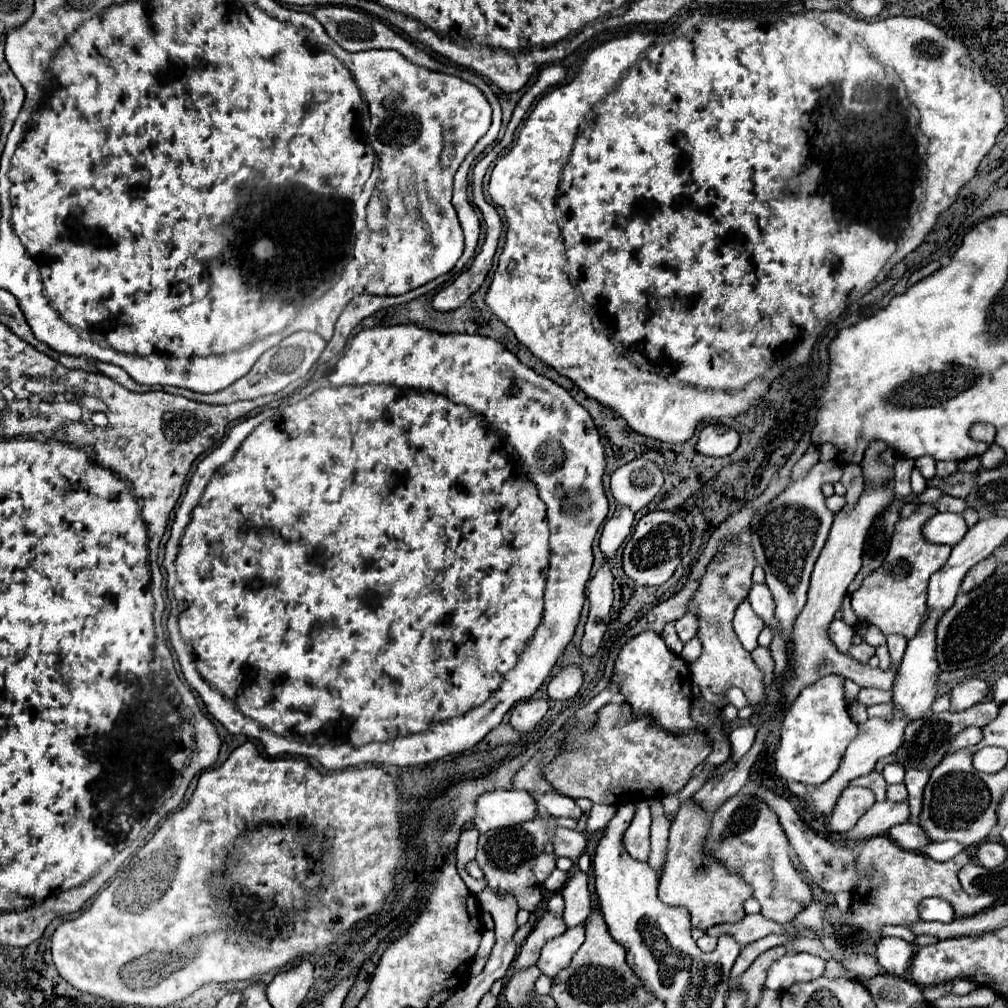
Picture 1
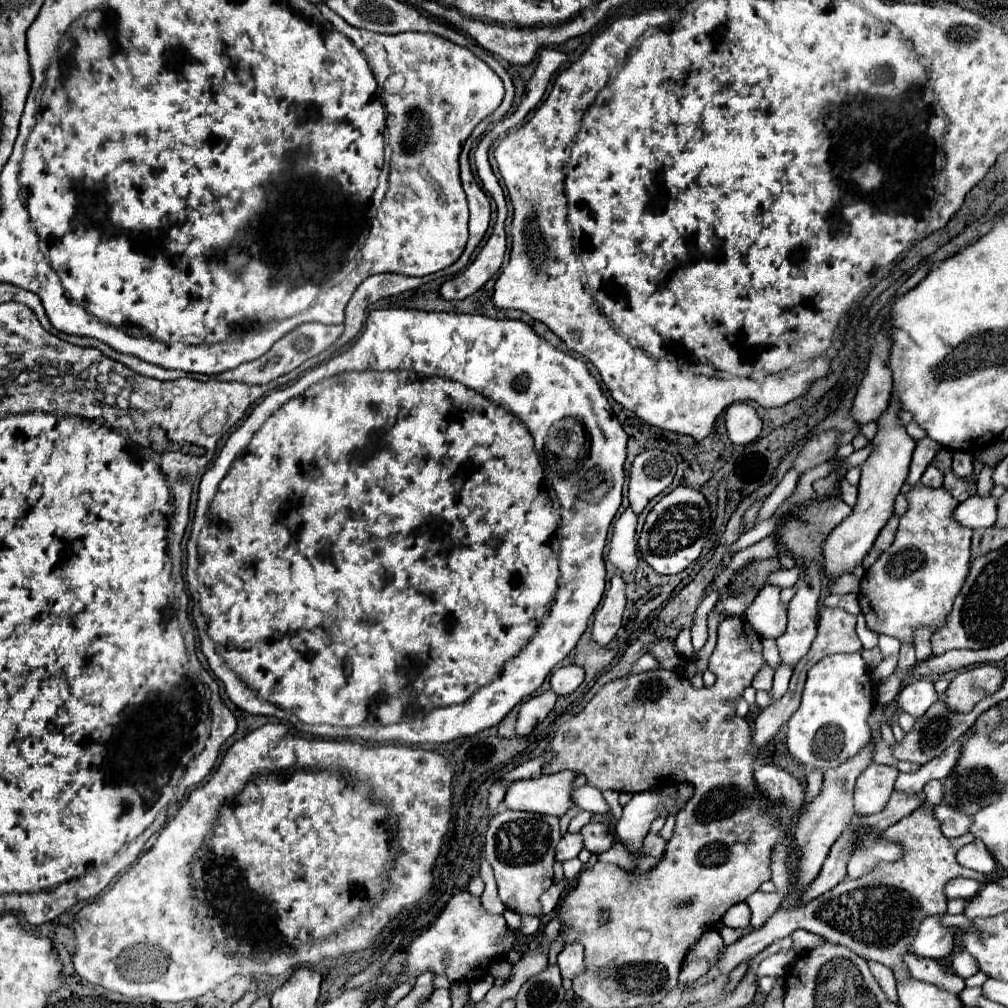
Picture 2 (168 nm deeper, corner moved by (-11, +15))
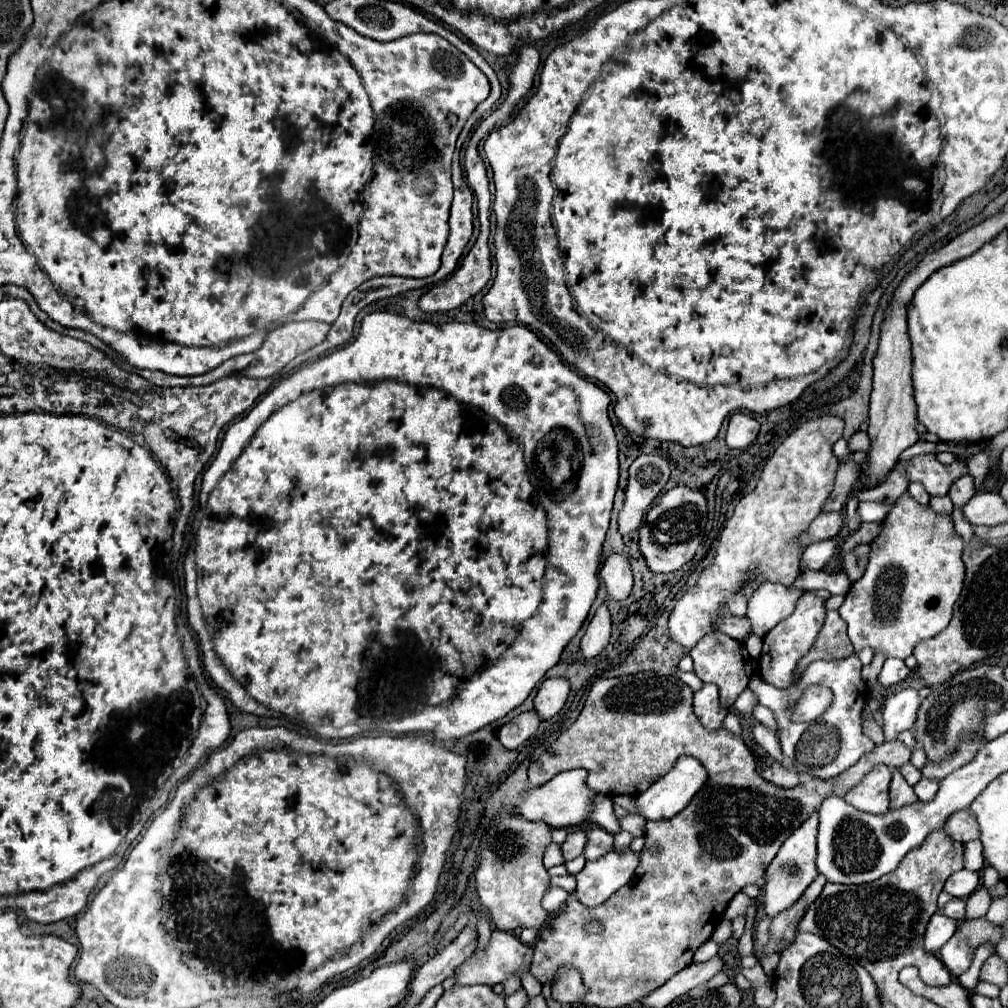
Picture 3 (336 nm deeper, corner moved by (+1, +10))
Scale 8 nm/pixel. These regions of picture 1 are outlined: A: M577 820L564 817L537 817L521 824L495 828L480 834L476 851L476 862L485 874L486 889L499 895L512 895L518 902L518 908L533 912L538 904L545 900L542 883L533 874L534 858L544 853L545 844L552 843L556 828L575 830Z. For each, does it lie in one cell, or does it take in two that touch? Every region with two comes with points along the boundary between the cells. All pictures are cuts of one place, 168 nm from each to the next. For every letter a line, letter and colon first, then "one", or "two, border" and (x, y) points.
A: one

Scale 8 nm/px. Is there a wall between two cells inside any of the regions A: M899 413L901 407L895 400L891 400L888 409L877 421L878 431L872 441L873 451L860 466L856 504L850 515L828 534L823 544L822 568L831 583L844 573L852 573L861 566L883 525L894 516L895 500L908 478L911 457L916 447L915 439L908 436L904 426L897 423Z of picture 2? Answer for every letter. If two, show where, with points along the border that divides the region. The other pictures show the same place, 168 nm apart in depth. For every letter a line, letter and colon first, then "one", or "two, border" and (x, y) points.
A: one

